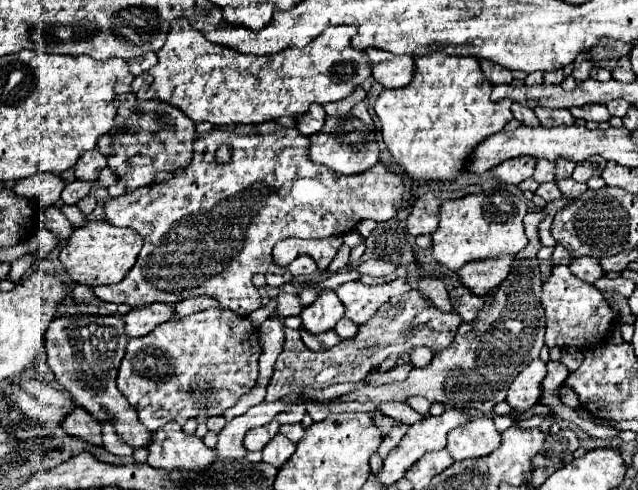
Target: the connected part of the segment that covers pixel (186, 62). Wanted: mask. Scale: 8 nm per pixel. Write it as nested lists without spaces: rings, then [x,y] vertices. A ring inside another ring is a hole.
[[[179,18],[157,52],[157,66],[149,70],[153,82],[149,86],[141,86],[137,96],[141,100],[157,98],[165,100],[177,108],[181,108],[193,122],[211,122],[211,124],[259,124],[267,120],[275,120],[279,116],[297,116],[305,114],[313,102],[337,102],[349,96],[351,90],[361,86],[369,76],[369,62],[365,62],[365,50],[357,50],[351,46],[351,38],[355,36],[355,26],[329,26],[321,38],[311,42],[305,48],[285,48],[277,54],[241,54],[237,50],[229,50],[227,46],[209,42],[199,30],[193,30],[185,18]]]

